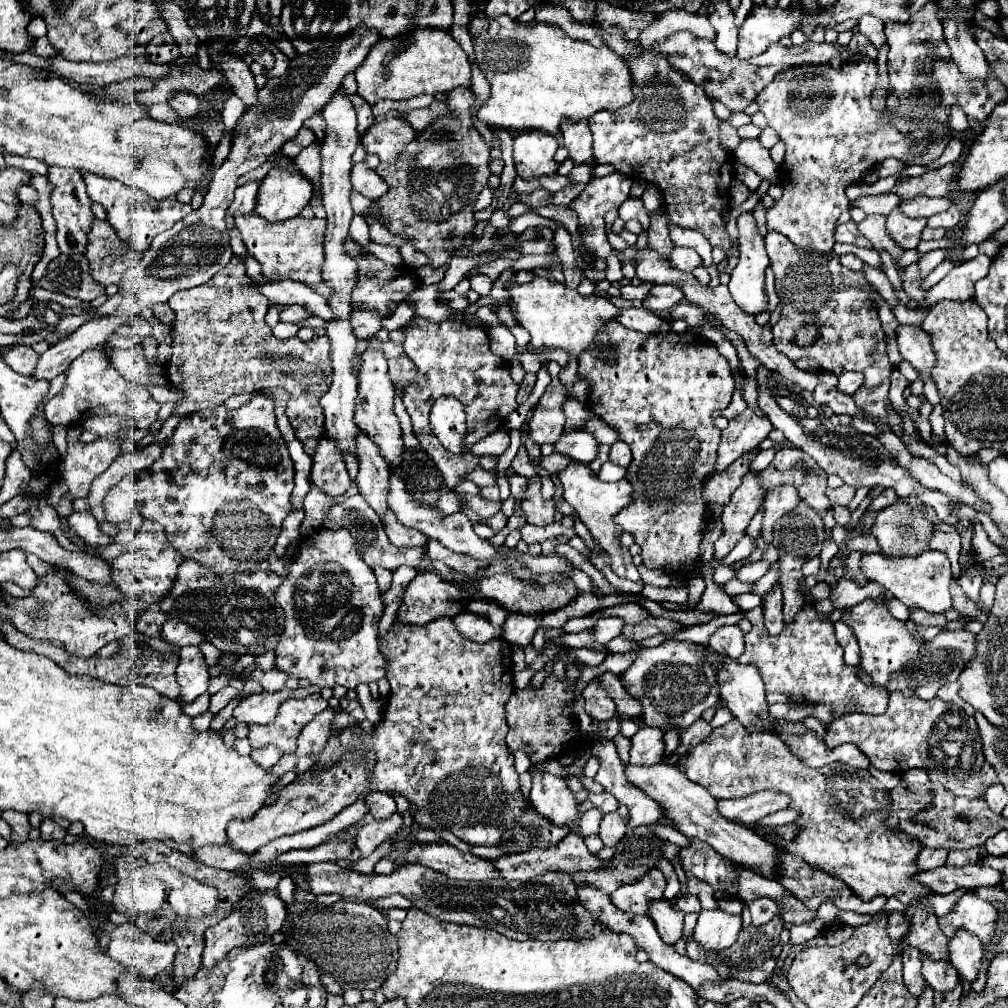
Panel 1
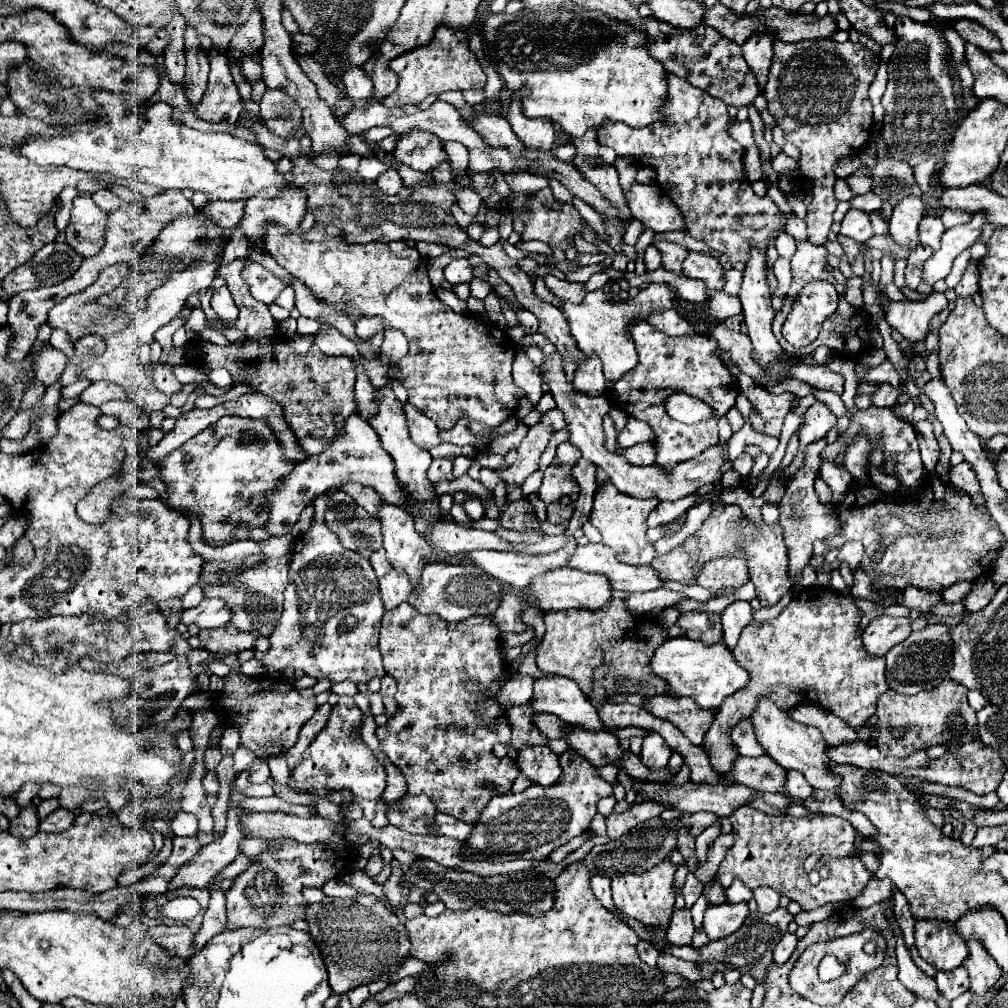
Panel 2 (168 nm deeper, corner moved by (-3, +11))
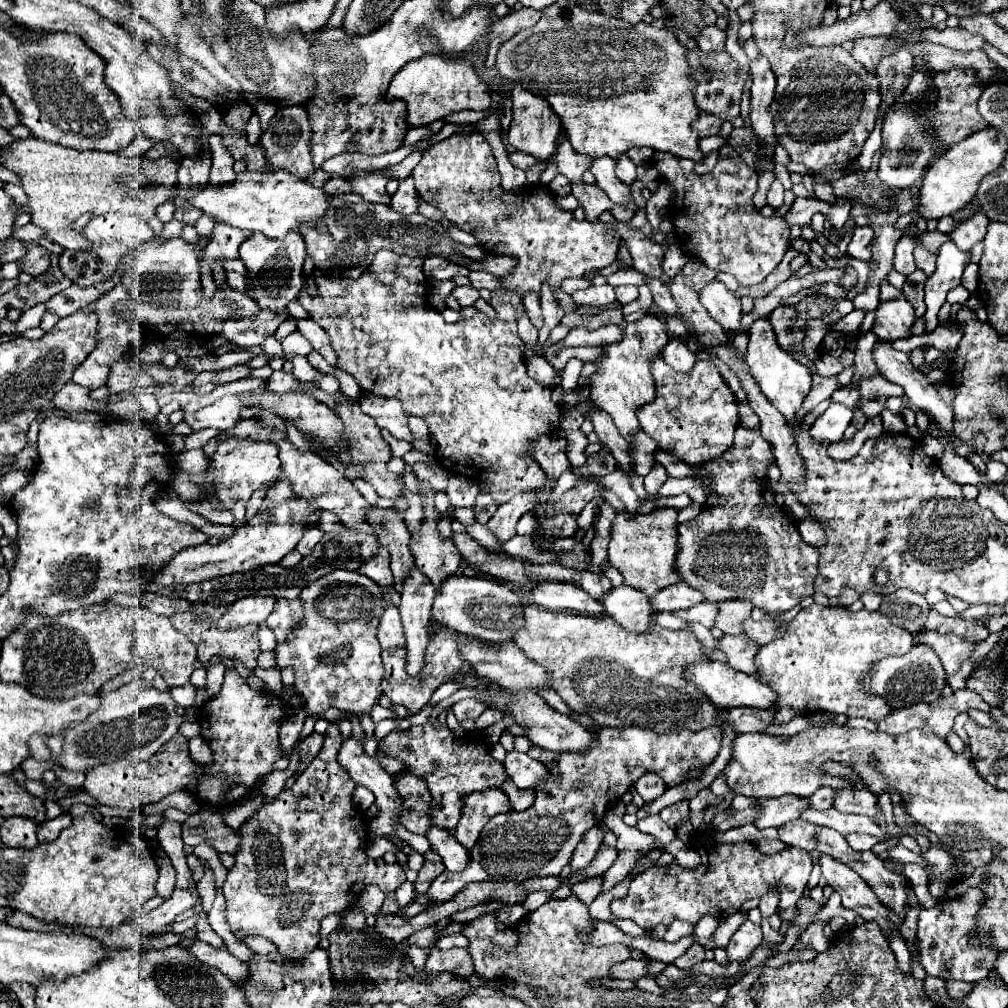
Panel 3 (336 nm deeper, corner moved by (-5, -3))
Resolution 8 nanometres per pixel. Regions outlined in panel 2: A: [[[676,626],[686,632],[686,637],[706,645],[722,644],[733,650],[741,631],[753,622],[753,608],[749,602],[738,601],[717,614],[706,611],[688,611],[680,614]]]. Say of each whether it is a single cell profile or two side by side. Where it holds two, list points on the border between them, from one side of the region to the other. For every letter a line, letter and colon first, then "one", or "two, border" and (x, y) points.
A: two, border (721, 614), (721, 638), (724, 644)

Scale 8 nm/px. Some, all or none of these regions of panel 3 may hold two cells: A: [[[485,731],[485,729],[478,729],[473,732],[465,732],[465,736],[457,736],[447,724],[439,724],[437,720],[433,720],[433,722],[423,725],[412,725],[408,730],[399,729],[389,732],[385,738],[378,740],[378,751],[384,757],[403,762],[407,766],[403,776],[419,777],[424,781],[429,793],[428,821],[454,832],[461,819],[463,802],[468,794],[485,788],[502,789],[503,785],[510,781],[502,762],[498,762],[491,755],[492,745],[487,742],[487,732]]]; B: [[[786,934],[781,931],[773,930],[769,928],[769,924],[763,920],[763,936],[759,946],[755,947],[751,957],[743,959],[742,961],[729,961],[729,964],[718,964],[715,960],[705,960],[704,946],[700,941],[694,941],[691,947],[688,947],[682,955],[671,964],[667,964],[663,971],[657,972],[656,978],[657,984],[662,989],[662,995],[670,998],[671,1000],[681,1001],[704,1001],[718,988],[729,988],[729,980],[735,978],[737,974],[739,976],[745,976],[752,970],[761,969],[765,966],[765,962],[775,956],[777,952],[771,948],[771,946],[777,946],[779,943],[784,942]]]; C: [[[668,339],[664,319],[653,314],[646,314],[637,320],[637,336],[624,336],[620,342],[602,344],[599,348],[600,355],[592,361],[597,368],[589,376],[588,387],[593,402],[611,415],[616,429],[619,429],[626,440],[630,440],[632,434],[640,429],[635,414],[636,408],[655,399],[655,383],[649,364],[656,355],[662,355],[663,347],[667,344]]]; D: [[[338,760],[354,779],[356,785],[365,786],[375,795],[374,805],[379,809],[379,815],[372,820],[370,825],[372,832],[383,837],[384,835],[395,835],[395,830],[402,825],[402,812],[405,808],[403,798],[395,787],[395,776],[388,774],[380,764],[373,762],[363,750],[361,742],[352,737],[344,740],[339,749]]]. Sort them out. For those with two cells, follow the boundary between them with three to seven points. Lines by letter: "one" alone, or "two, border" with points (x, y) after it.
A: one
B: two, border (704, 959), (688, 968), (681, 968), (671, 963)
C: one
D: one

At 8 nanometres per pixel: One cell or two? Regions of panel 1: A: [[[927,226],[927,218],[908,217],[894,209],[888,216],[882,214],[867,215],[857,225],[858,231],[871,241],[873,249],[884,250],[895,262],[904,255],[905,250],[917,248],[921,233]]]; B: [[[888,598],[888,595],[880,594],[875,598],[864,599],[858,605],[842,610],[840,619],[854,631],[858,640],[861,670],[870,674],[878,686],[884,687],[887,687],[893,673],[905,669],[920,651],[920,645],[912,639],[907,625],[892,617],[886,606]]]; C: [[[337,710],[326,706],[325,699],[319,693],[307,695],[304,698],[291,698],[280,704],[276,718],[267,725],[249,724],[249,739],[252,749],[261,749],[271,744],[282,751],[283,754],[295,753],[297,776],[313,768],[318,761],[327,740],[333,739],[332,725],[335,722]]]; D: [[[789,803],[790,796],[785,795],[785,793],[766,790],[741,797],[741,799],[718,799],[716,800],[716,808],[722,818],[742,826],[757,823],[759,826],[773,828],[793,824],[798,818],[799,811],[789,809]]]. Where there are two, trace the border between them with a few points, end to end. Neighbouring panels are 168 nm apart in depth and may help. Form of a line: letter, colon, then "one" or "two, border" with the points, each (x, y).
A: two, border (887, 216), (885, 228), (888, 234), (899, 246), (905, 249)
B: one
C: two, border (326, 706), (301, 729), (296, 740), (296, 751)
D: two, border (788, 808), (769, 812), (756, 822)

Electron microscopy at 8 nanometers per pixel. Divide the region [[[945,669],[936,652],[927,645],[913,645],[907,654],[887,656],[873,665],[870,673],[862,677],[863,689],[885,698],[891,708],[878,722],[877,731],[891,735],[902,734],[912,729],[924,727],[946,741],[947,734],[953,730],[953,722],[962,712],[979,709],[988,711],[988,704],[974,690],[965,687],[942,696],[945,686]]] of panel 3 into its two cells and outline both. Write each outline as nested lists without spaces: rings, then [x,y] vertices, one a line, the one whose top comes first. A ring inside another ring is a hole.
[[[913,645],[907,654],[887,656],[873,665],[870,673],[862,677],[863,689],[885,698],[891,708],[905,708],[914,704],[930,703],[942,697],[945,686],[945,669],[936,652],[927,645]]]
[[[965,687],[952,691],[952,693],[939,697],[935,702],[930,703],[919,703],[913,706],[905,708],[894,708],[888,711],[887,715],[884,715],[878,722],[877,731],[891,735],[902,734],[912,729],[920,729],[924,727],[931,728],[931,731],[938,735],[943,741],[946,741],[947,734],[953,730],[953,722],[957,716],[962,712],[969,712],[969,710],[979,709],[982,711],[988,711],[988,704],[983,701],[983,698],[979,697],[979,694],[975,693],[974,690],[970,690]]]

